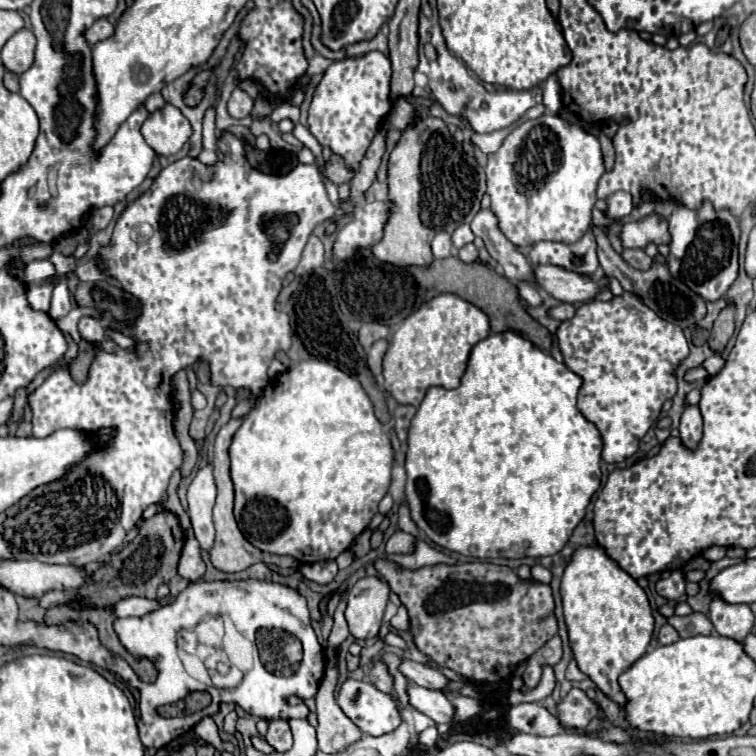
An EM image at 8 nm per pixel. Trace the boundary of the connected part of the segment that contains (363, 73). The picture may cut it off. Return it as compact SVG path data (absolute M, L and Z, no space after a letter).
M370 51L358 59L350 59L346 57L344 61L332 63L322 81L316 85L314 89L314 97L312 97L312 105L308 111L308 131L318 139L318 143L322 147L330 147L332 153L340 155L344 159L346 165L350 167L358 167L358 163L362 161L376 129L380 127L382 119L386 119L388 111L390 111L390 59L380 53L380 51Z

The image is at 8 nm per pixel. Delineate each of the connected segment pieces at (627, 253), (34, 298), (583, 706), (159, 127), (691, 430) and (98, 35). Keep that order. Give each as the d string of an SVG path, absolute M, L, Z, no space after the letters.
M624 249L620 255L628 265L632 265L634 269L640 269L640 271L650 269L650 265L652 265L652 259L644 253L644 249Z
M52 281L28 283L26 285L26 291L28 291L28 303L30 303L30 307L34 307L38 311L48 311L52 289L54 289L54 283Z
M572 689L558 705L560 723L564 727L584 729L598 715L598 701L592 701L584 691Z
M166 105L144 121L142 135L158 155L170 157L190 141L192 127L176 107Z
M690 405L684 409L680 419L680 441L688 449L696 449L702 439L702 415L696 405Z
M98 19L88 31L86 31L86 39L94 45L94 43L100 43L104 39L110 39L112 37L112 31L114 31L114 25L108 21L108 19Z

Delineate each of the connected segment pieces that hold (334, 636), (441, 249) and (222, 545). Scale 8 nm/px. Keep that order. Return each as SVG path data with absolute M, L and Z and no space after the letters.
M340 601L338 607L336 607L336 613L334 613L334 627L332 627L332 633L328 637L328 647L338 647L350 633L348 633L348 625L346 625L346 619L344 619L344 607L346 607L346 601Z
M442 231L442 233L438 233L438 235L432 239L432 253L434 253L436 259L444 259L444 257L454 255L454 245L452 245L450 233Z
M232 417L220 431L218 431L218 437L216 437L216 443L214 443L214 477L216 477L216 485L218 485L218 497L216 497L216 505L214 505L214 525L216 525L216 541L210 549L210 559L214 563L216 569L220 571L226 571L226 573L234 573L234 571L242 571L258 561L264 561L264 563L272 563L272 565L278 565L278 567L296 567L298 561L292 559L292 557L278 557L278 555L270 555L270 553L264 553L256 547L252 547L252 543L248 543L244 539L244 535L240 533L238 529L238 523L234 519L234 485L232 485L232 479L230 479L230 455L228 455L228 447L232 443L232 437L234 433L238 431L240 423L244 421L244 417Z

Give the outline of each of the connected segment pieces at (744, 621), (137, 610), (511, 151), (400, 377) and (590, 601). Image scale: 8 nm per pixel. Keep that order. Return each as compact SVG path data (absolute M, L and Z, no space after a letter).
M714 595L708 615L710 615L710 621L714 623L714 629L720 635L732 637L736 641L742 641L754 627L754 613L750 611L748 605L724 603L720 595Z
M128 597L124 601L120 601L116 605L116 615L118 617L130 617L130 615L148 615L152 611L160 609L160 603L158 601L152 601L152 599L142 599L142 597Z
M544 113L538 119L528 119L522 125L514 127L504 139L502 147L496 153L488 155L486 193L492 201L490 209L498 217L498 227L512 245L526 247L538 241L576 243L590 227L592 209L596 203L596 187L602 175L604 165L598 139L586 133L582 127L560 119L558 115Z
M452 293L434 297L416 313L412 313L394 333L392 343L384 355L384 389L390 391L398 403L414 407L422 403L426 391L434 385L456 389L466 371L472 347L488 335L488 317L476 305Z
M580 547L564 571L560 593L570 649L580 671L624 709L628 699L618 685L618 677L646 653L654 631L654 617L644 589L602 547Z

